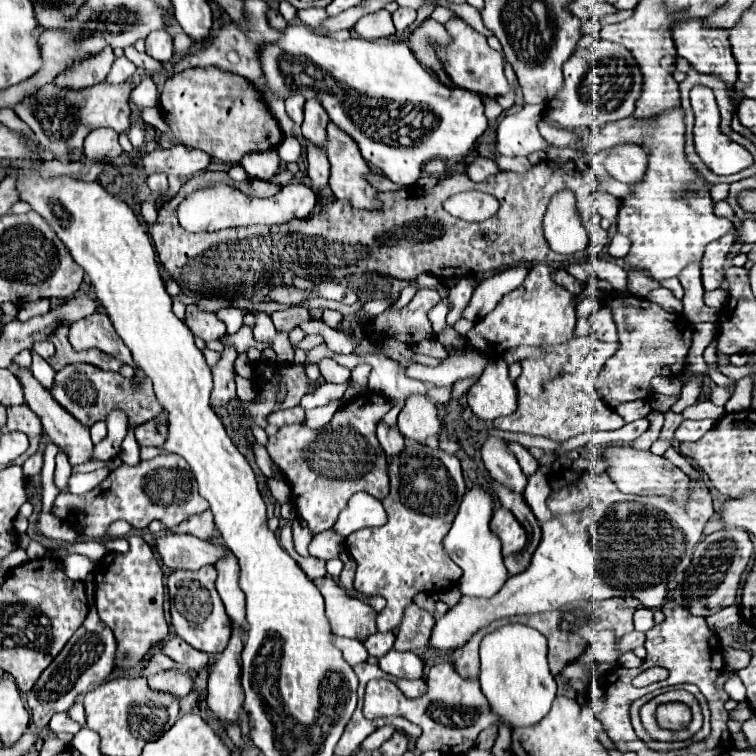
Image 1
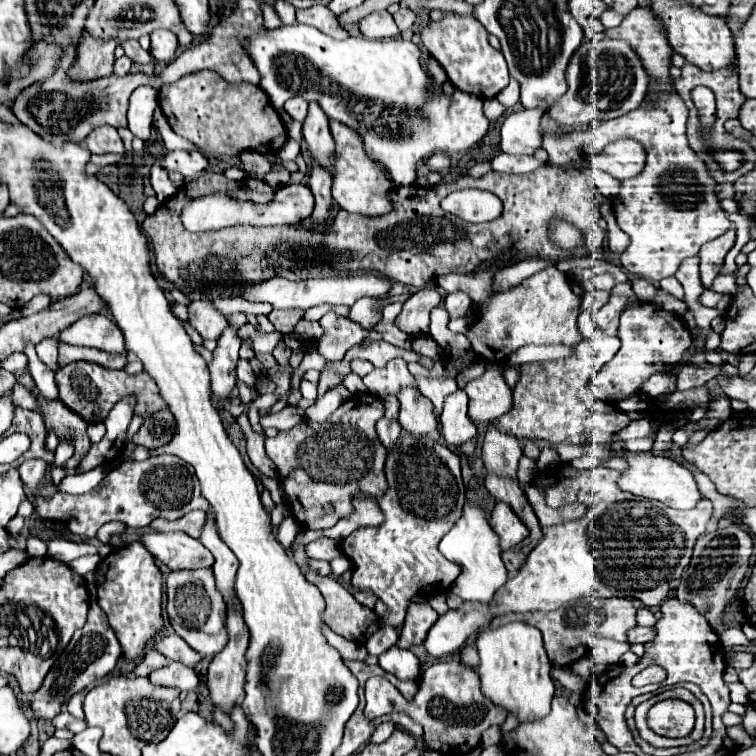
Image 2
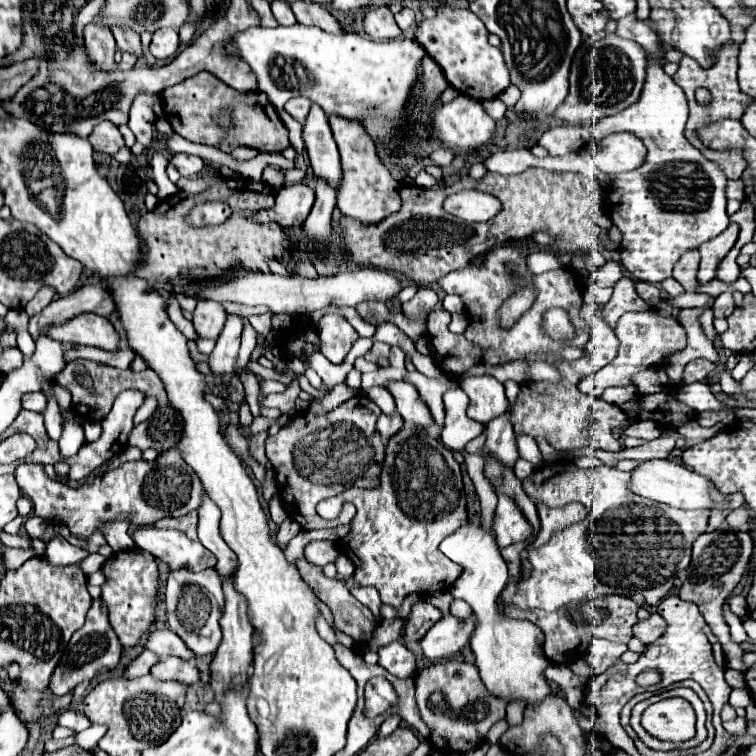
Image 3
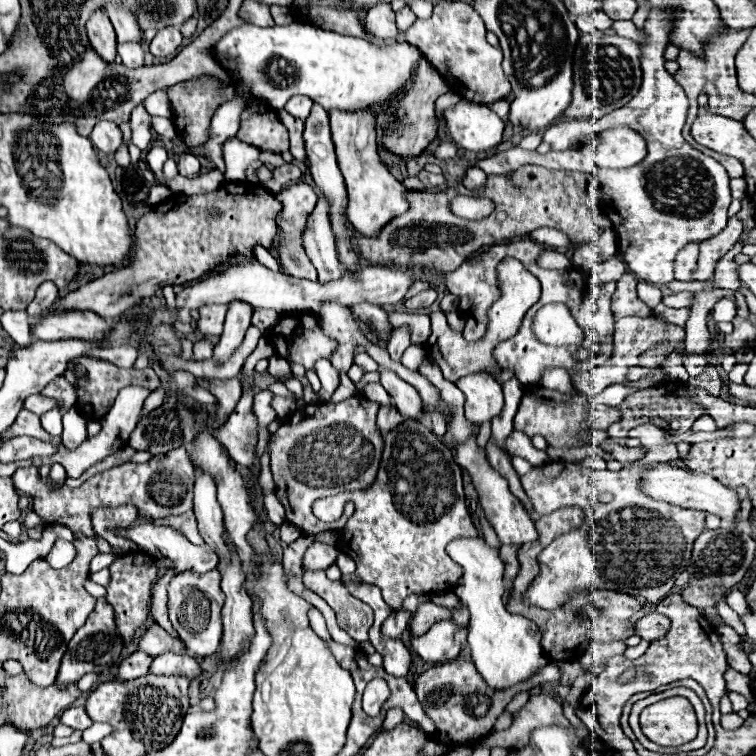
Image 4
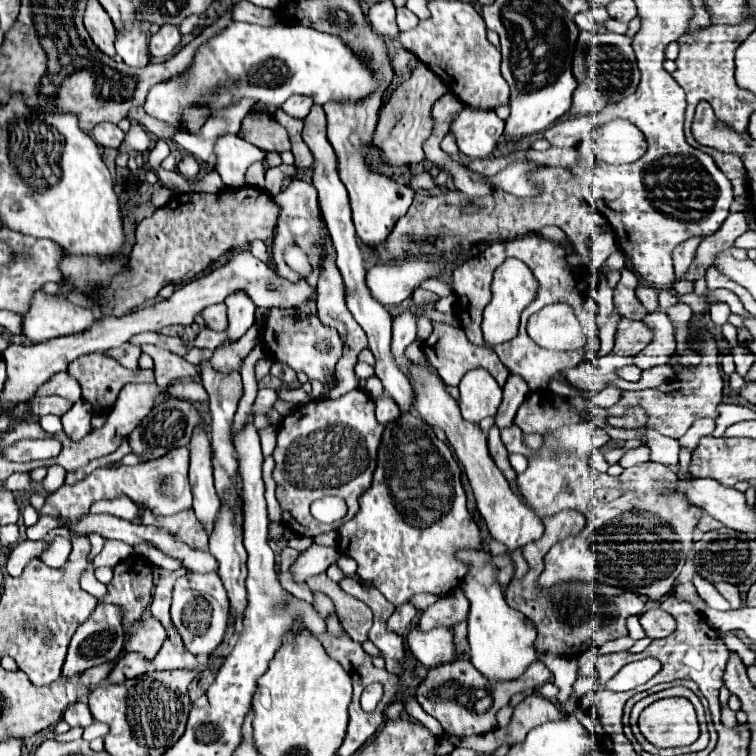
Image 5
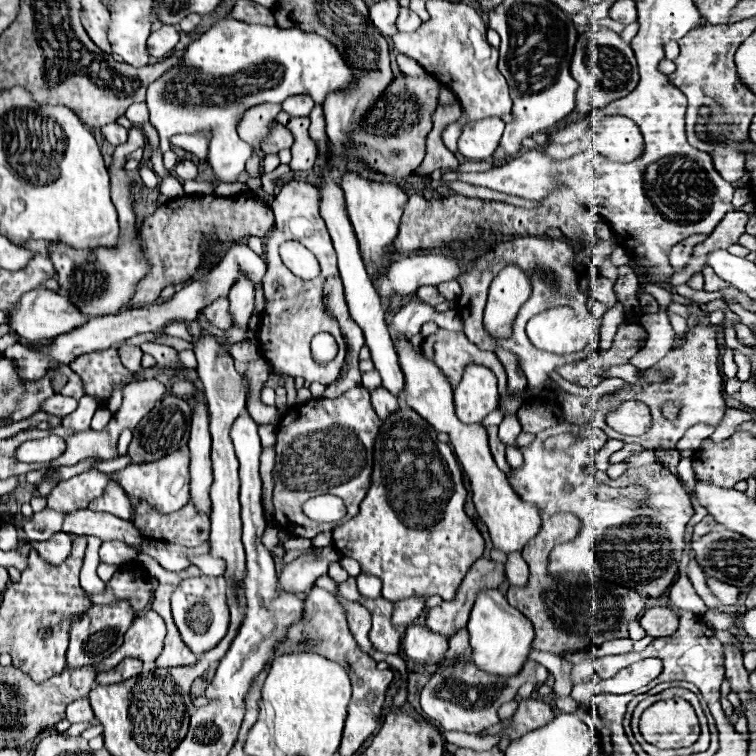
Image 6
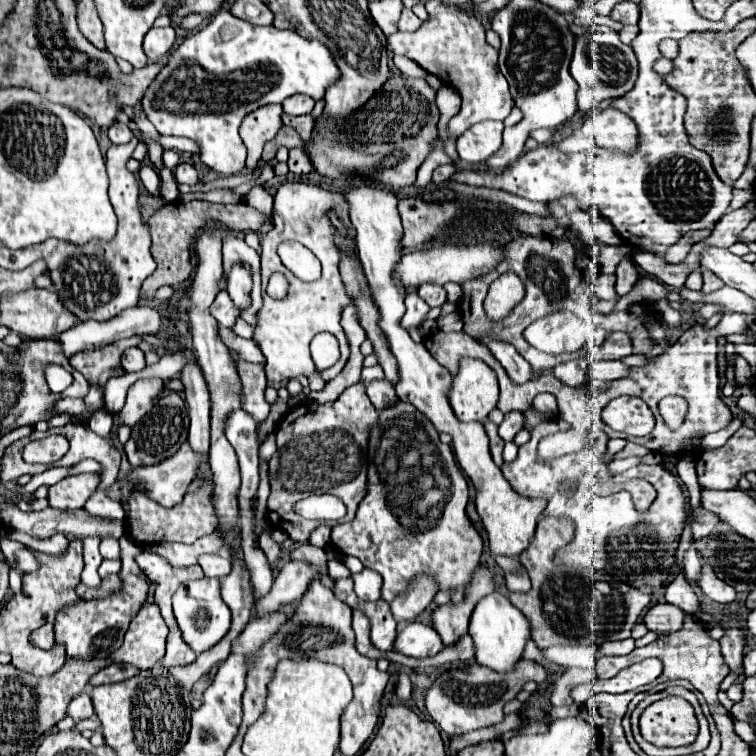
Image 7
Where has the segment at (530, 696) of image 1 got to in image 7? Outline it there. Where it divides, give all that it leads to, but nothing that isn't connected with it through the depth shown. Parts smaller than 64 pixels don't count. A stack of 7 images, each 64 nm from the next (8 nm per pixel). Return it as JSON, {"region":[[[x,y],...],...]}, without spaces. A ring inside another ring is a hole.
{"region":[[[492,592],[476,604],[468,632],[474,640],[476,662],[494,672],[508,672],[522,660],[526,642],[530,638],[530,624],[524,618],[524,614],[510,604],[506,596],[502,596],[500,592]]]}

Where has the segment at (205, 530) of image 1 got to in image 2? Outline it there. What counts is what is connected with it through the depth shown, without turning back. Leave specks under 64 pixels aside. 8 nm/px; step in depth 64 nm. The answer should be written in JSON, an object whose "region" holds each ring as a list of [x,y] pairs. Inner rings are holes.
{"region":[[[192,510],[192,514],[186,514],[184,518],[176,522],[164,522],[164,520],[154,520],[150,528],[154,532],[186,532],[192,538],[200,538],[202,526],[206,524],[208,514],[202,510]]]}

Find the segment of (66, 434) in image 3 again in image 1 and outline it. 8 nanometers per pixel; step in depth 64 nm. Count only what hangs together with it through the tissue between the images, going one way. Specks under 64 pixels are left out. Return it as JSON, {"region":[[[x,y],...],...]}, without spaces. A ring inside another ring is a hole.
{"region":[[[58,452],[56,456],[56,472],[54,472],[54,484],[62,494],[68,494],[68,480],[72,476],[72,466],[68,464],[68,456],[64,452]]]}

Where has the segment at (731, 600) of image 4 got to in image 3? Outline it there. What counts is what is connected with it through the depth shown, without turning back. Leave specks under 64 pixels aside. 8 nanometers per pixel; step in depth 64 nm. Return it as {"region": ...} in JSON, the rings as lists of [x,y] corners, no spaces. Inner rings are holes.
{"region":[[[732,596],[728,604],[730,604],[730,610],[732,610],[736,616],[740,616],[742,620],[746,620],[746,600],[744,600],[742,596]]]}

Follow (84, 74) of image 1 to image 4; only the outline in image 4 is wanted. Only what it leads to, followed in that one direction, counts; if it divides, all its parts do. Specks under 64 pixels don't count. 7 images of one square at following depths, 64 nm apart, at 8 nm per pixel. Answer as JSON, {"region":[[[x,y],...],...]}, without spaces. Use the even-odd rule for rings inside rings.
{"region":[[[98,10],[90,16],[90,20],[86,22],[86,34],[88,34],[92,50],[96,50],[96,54],[104,62],[114,62],[114,56],[116,56],[114,28],[102,10]]]}

